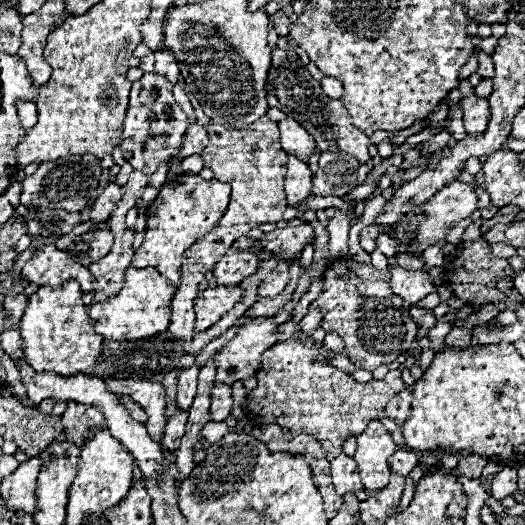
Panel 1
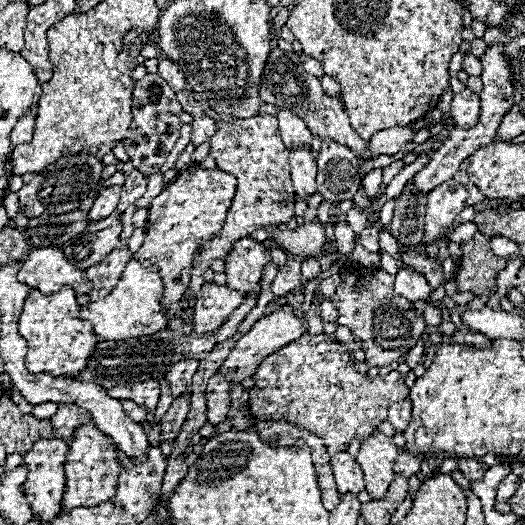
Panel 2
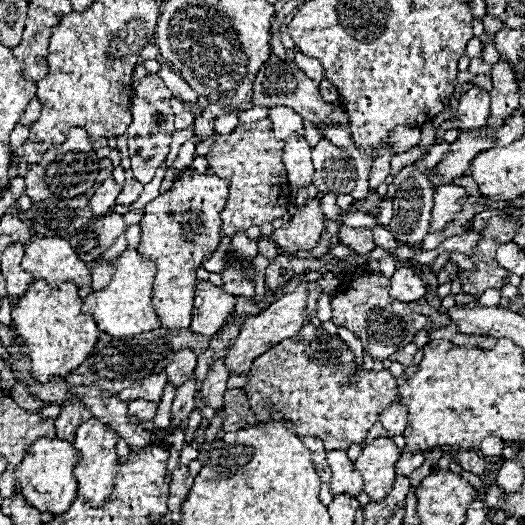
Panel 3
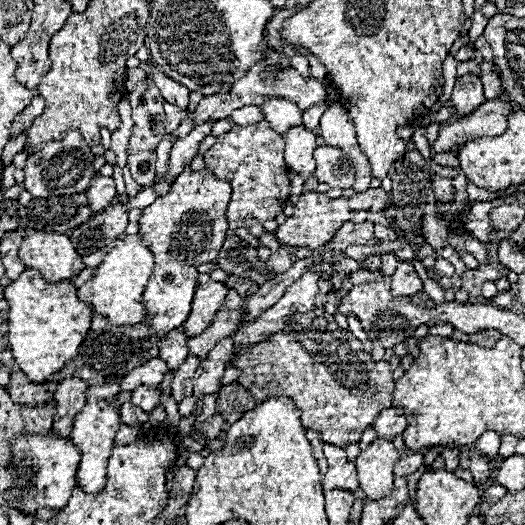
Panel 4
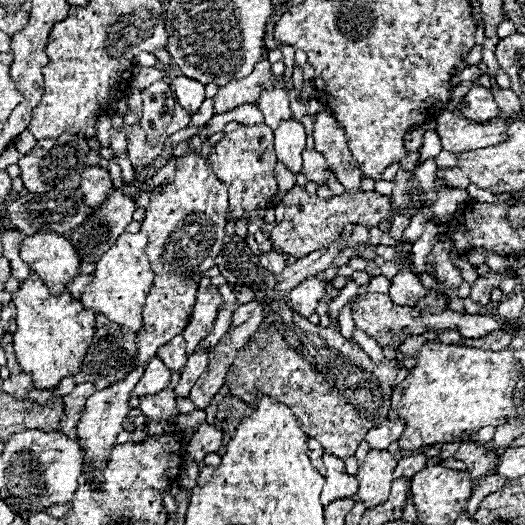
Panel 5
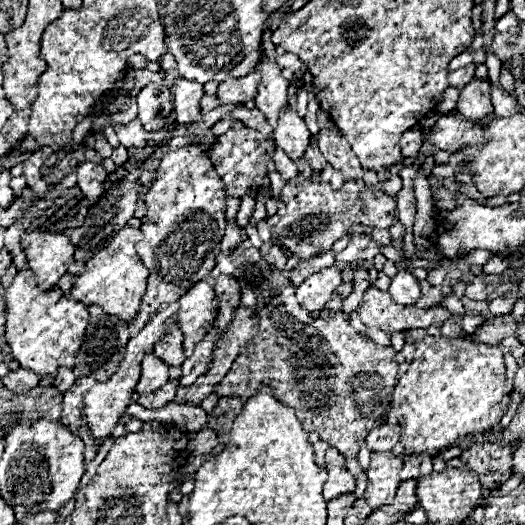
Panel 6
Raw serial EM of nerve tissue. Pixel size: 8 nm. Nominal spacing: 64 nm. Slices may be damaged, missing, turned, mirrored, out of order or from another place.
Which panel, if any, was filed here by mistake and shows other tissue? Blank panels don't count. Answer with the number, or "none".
none

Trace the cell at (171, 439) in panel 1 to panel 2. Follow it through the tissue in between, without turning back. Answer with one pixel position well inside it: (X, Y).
(172, 423)

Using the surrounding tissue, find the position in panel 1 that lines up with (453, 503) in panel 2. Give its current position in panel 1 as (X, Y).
(452, 498)

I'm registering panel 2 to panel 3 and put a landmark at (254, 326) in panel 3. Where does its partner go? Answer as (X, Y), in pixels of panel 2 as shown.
(261, 327)

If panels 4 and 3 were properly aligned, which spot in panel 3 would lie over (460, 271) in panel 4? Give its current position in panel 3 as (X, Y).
(462, 275)

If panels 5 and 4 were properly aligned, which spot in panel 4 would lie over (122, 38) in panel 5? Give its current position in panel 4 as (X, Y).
(113, 41)

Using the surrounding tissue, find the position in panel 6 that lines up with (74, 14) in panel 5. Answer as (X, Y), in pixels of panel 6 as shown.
(71, 17)

